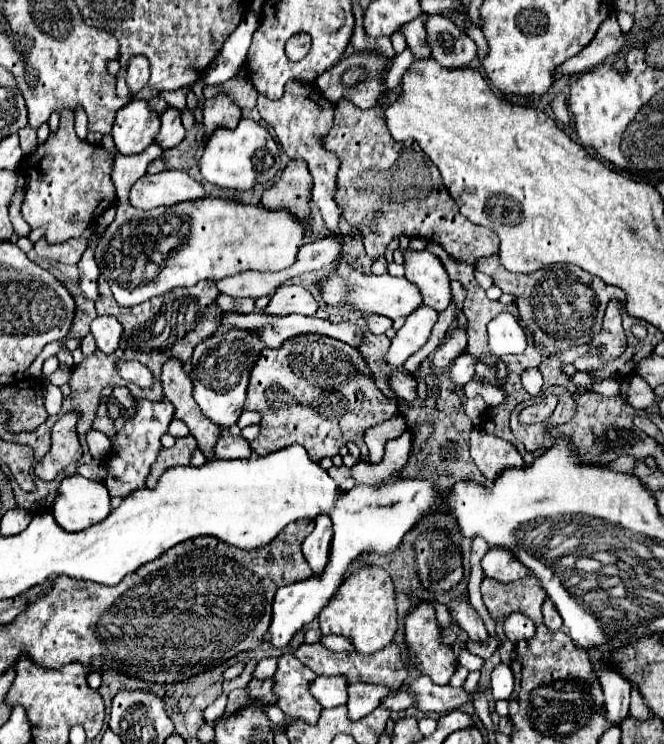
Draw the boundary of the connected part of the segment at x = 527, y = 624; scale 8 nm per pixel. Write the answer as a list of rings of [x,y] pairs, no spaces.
[[[523,614],[507,616],[505,622],[503,622],[503,630],[505,630],[505,636],[511,642],[519,642],[519,640],[527,640],[527,638],[535,636],[535,624],[533,624],[533,620],[527,618],[527,616],[523,616]]]

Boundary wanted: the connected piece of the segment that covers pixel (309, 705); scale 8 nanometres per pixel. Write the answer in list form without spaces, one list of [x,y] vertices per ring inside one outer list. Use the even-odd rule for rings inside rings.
[[[293,654],[279,658],[275,672],[275,692],[279,696],[279,708],[287,714],[287,724],[295,718],[315,724],[319,718],[319,702],[309,694],[307,684],[315,680],[315,674],[303,666]]]

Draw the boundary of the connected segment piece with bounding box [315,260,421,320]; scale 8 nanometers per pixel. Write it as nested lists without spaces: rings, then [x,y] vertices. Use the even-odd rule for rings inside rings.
[[[339,260],[335,270],[331,270],[329,276],[317,280],[315,284],[327,306],[361,310],[365,314],[381,314],[391,320],[395,320],[399,316],[409,316],[421,304],[419,290],[407,278],[395,278],[389,274],[383,274],[383,276],[369,274],[367,276],[367,274],[355,270],[347,260]]]

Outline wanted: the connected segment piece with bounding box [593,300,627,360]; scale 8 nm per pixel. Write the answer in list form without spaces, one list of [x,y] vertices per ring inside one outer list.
[[[611,300],[607,304],[605,316],[603,316],[603,328],[599,336],[593,338],[593,344],[605,346],[605,352],[603,352],[605,360],[613,360],[625,352],[627,336],[621,326],[621,302],[619,300]]]

